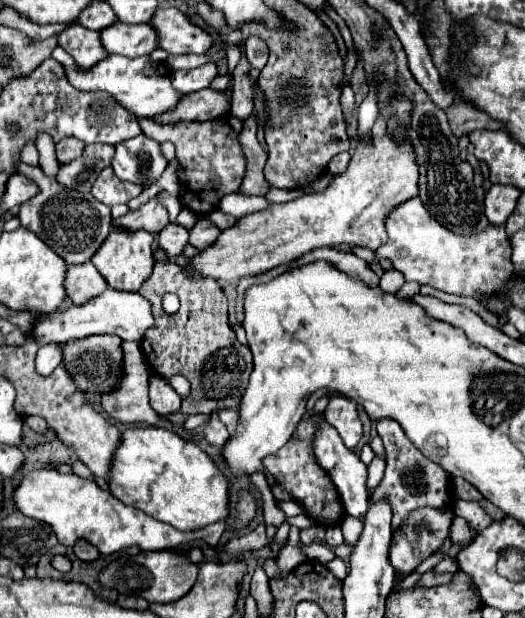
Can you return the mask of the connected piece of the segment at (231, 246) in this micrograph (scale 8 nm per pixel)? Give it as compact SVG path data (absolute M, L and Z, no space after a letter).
M393 101L391 109L377 117L373 131L371 131L371 143L367 141L367 137L363 141L359 141L357 153L351 157L347 171L343 175L333 177L331 185L323 193L309 193L309 195L303 195L295 201L281 203L281 205L273 203L265 211L251 213L251 215L237 219L237 223L233 227L221 231L221 235L217 237L217 241L213 245L199 251L195 257L191 257L187 261L185 273L189 277L211 277L215 281L239 283L241 279L257 277L273 267L295 261L301 255L305 255L307 251L317 249L317 247L337 247L343 243L361 245L361 247L367 247L373 251L377 247L381 247L387 241L387 233L385 233L385 225L383 225L385 213L389 213L389 209L393 209L393 205L399 205L401 201L407 201L409 197L417 195L417 165L413 159L413 149L409 149L409 145L401 145L401 147L395 145L395 141L387 133L387 117L391 113L395 113L399 123L407 125L409 109L411 109L409 101Z

